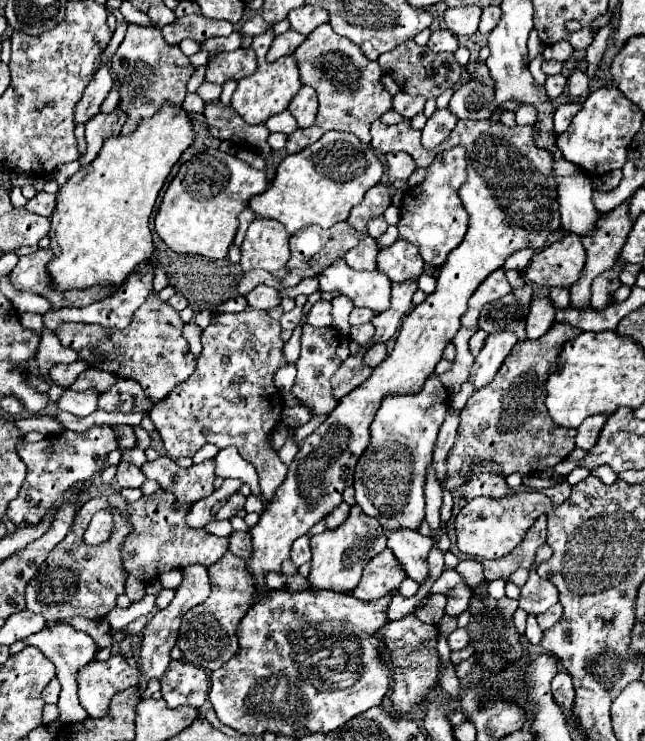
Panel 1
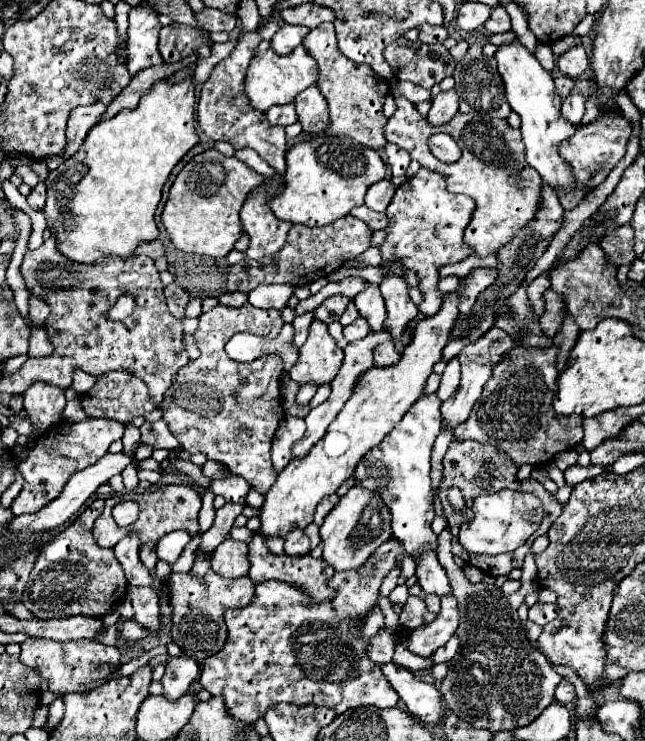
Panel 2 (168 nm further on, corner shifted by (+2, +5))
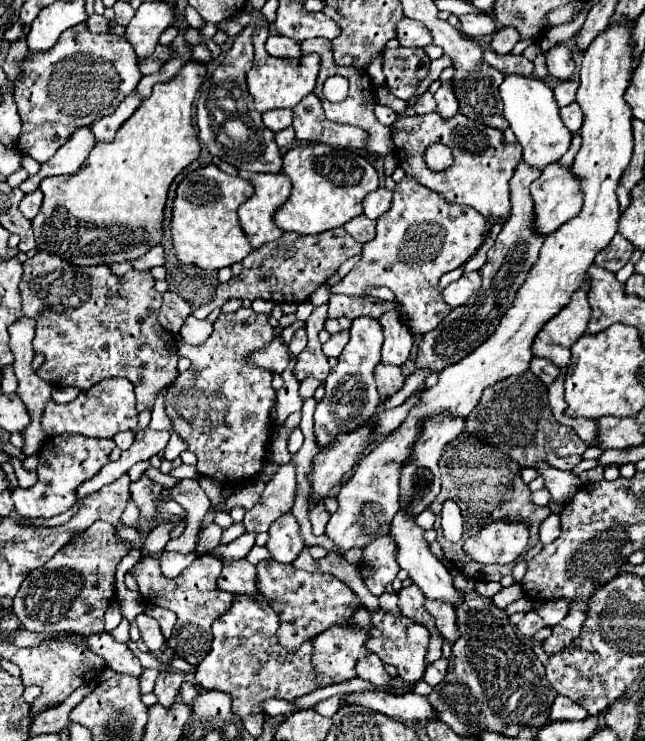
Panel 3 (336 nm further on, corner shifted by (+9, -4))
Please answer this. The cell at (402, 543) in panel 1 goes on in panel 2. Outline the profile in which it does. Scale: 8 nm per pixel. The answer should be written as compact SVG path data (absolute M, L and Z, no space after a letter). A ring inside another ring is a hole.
M424 553L416 561L416 577L418 577L418 583L422 585L422 589L426 593L444 597L452 591L452 587L448 583L448 577L446 577L442 565L436 559L436 553Z

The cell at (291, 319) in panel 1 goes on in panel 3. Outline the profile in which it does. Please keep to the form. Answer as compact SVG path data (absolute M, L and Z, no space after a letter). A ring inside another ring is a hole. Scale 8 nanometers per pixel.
M405 176L393 190L391 208L377 218L377 236L363 246L361 262L331 288L331 294L363 298L367 288L387 286L405 310L411 332L427 334L451 312L437 290L439 278L463 266L483 244L487 232L489 224L477 210L449 204L437 192Z

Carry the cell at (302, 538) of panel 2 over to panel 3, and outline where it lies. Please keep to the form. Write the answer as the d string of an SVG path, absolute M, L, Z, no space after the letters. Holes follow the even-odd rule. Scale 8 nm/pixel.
M291 512L277 518L277 522L273 522L273 526L269 528L267 550L271 552L273 560L289 564L297 558L297 554L301 552L303 546L305 544L299 534L299 524Z

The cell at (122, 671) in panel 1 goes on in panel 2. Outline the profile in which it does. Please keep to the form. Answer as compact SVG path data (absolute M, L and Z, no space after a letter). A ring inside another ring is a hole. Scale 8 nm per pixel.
M28 639L20 647L22 647L20 661L26 667L36 669L38 675L48 681L48 689L56 693L78 691L80 685L90 683L94 679L104 679L120 669L120 649L100 645L98 641L82 639L82 641L60 643L60 641L50 641L50 639Z

